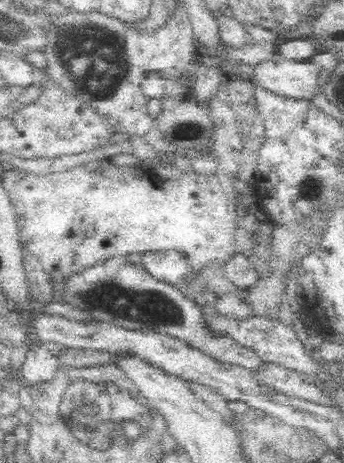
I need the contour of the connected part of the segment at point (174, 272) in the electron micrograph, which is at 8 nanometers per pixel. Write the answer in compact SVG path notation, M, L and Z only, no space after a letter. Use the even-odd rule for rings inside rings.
M148 251L137 256L136 261L141 262L154 278L162 282L179 286L192 277L192 272L183 262L182 255L174 254L172 251L167 253Z

